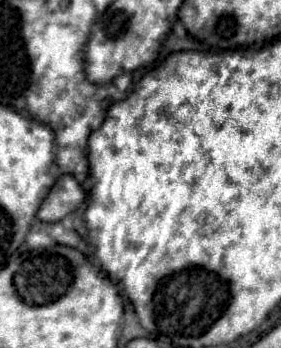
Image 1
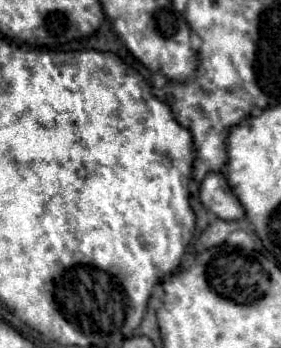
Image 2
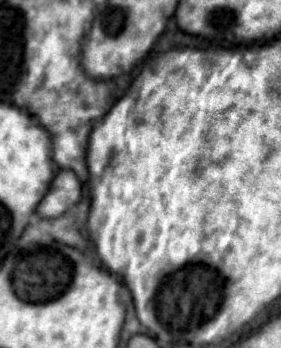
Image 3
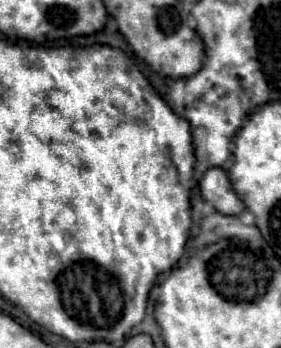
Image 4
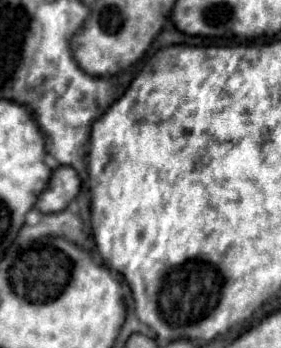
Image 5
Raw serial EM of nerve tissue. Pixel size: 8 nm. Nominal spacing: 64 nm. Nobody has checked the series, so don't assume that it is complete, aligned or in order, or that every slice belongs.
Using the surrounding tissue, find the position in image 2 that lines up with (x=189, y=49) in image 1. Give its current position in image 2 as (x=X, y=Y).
(x=91, y=49)

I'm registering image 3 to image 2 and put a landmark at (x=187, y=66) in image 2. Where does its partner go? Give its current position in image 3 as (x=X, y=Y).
(x=93, y=66)

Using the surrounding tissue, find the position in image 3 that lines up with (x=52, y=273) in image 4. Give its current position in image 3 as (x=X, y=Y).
(x=228, y=273)

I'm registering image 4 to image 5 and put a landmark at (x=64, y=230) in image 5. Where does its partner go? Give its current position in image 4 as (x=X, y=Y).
(x=216, y=230)

